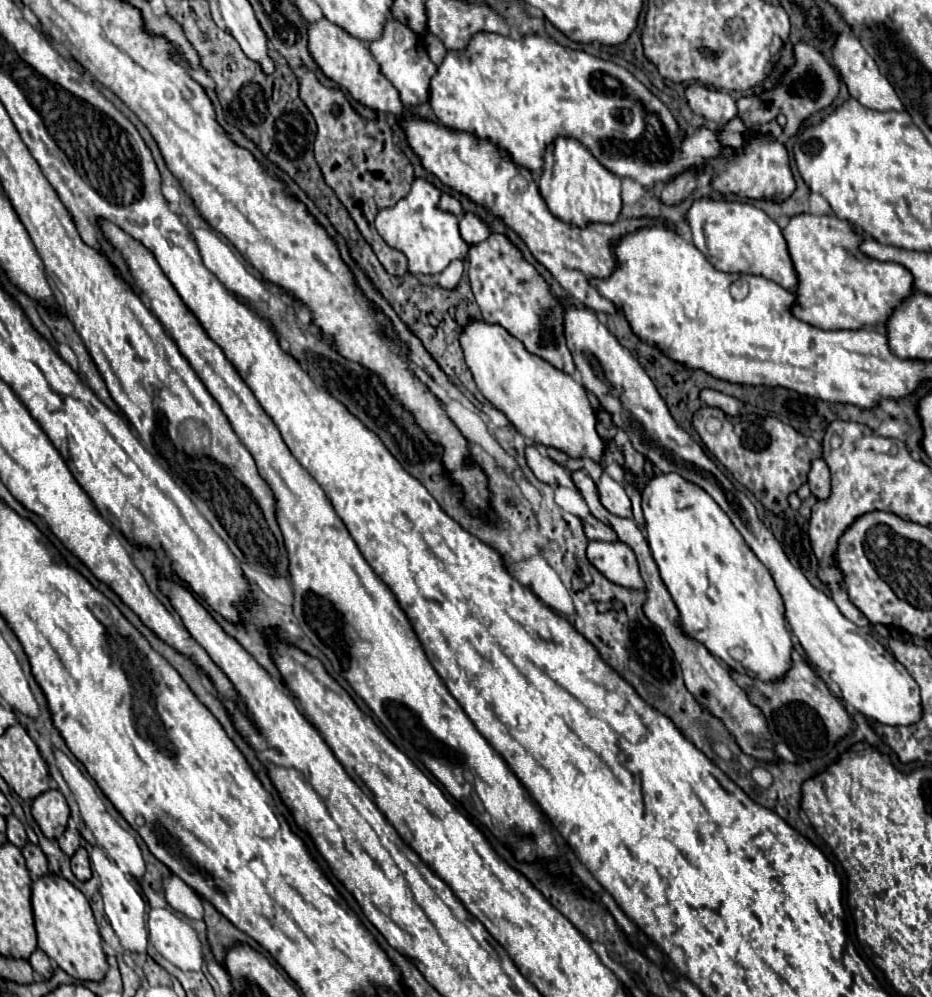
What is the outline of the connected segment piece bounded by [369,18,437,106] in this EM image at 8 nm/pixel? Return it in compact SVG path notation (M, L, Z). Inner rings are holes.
M389 18L385 22L381 38L373 40L369 50L375 56L375 60L381 64L381 72L387 76L387 80L399 90L401 102L405 106L415 106L429 98L429 80L437 72L437 66L431 62L421 36L417 36L407 24Z

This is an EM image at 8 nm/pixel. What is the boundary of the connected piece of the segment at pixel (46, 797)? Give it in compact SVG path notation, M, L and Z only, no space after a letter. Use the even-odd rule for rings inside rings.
M47 790L39 794L33 800L31 812L41 832L49 840L57 840L65 832L67 820L69 820L69 806L59 790Z

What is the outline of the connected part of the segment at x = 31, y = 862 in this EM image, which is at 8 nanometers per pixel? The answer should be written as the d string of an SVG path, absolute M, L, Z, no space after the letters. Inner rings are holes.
M27 842L25 848L23 848L23 856L25 856L25 862L27 862L27 868L31 872L31 876L43 876L47 872L47 858L45 854L41 852L39 846Z

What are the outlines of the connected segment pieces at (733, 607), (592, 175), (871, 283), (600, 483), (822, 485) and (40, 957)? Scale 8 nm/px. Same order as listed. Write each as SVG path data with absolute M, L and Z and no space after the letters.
M659 474L651 478L643 490L643 514L647 522L647 544L653 560L659 568L673 602L681 616L681 630L685 636L695 638L715 658L727 664L729 670L751 672L763 682L777 682L785 678L791 668L791 630L785 622L785 608L781 594L769 570L747 548L741 534L731 524L729 516L717 506L717 502L699 486L685 482L679 474Z
M559 136L547 146L539 172L539 192L559 220L575 226L587 222L613 224L621 212L621 178L609 172L579 140L567 136Z
M797 214L791 216L789 224L783 228L783 236L787 240L789 256L797 272L797 288L793 292L795 302L791 306L791 312L795 318L815 328L821 330L857 330L861 326L883 328L893 308L913 290L913 276L907 268L893 262L879 262L859 252L859 242L863 234L857 228L851 228L851 224L845 220L839 220L835 216Z
M603 474L597 480L597 492L599 492L599 500L601 504L615 516L619 518L633 518L631 512L631 500L623 488L623 484L615 482L613 478L609 478L607 474Z
M823 458L813 460L807 484L809 484L811 492L817 498L827 498L829 496L829 490L831 490L831 486L829 486L829 468L827 468L827 464L825 464Z
M39 948L29 956L29 964L31 964L31 968L33 968L43 980L49 980L49 978L51 978L51 974L53 974L51 960L49 960L49 956L47 956L45 952L41 952Z

